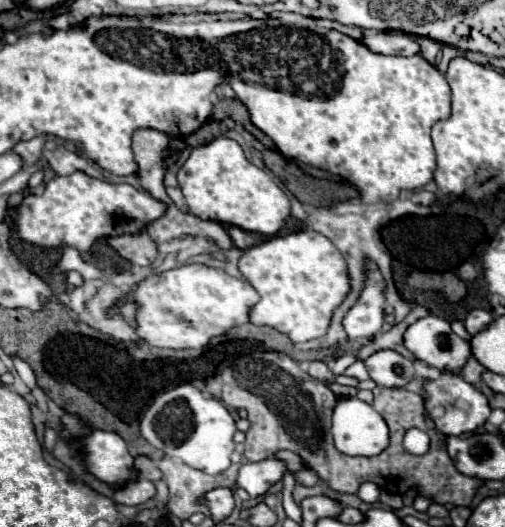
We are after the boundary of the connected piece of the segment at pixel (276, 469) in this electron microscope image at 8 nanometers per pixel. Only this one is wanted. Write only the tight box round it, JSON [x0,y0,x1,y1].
[236,458,286,494]

